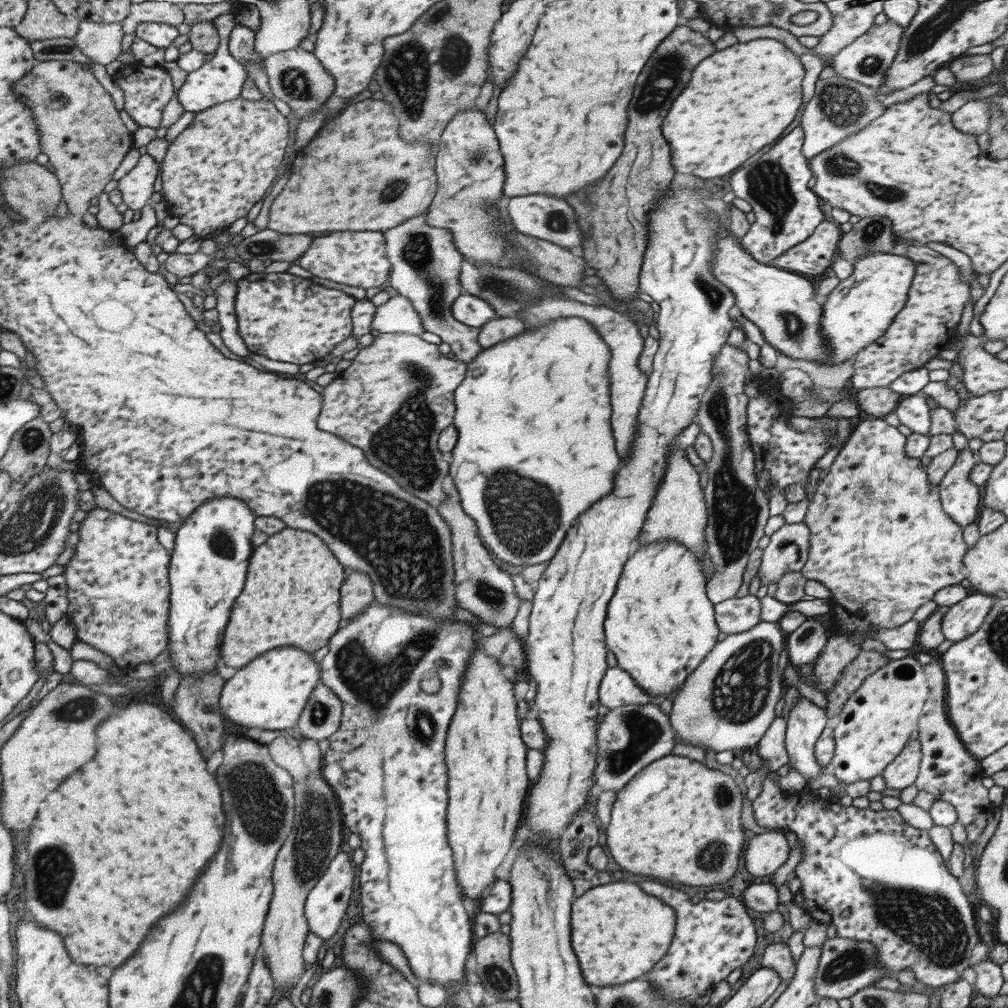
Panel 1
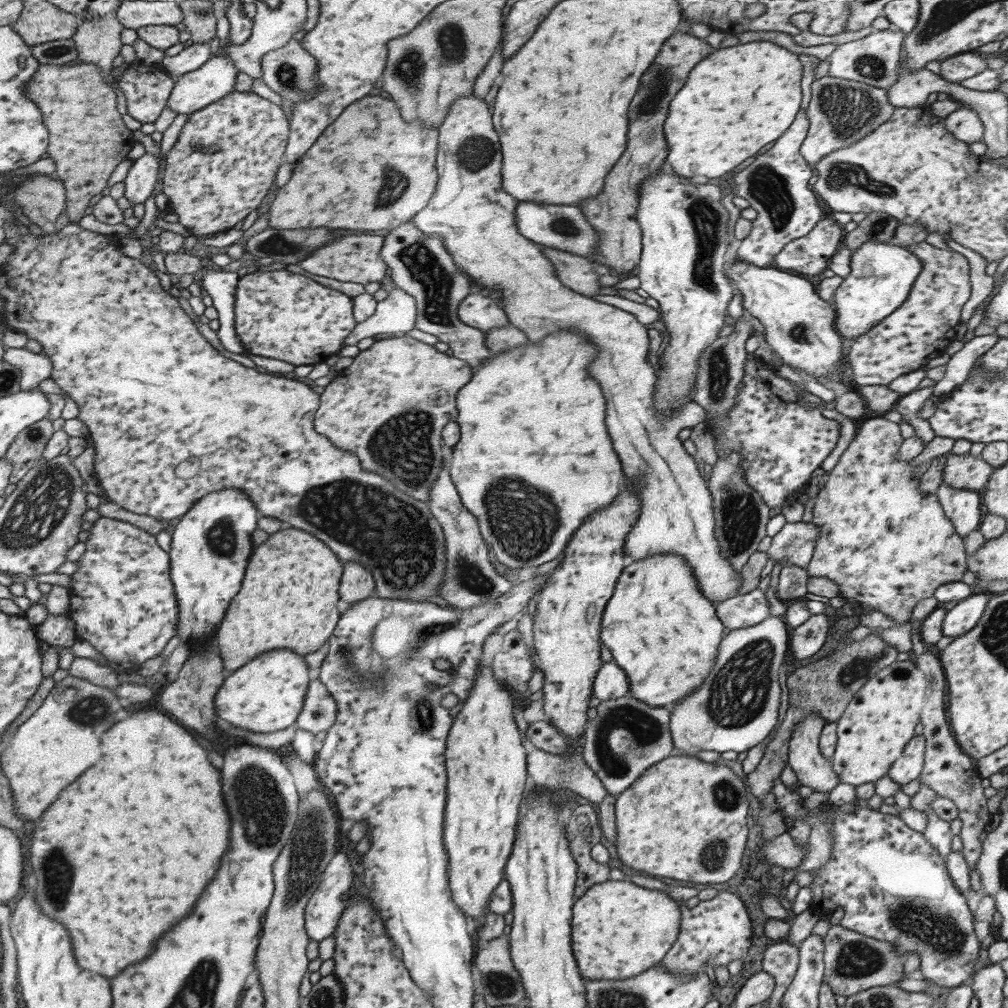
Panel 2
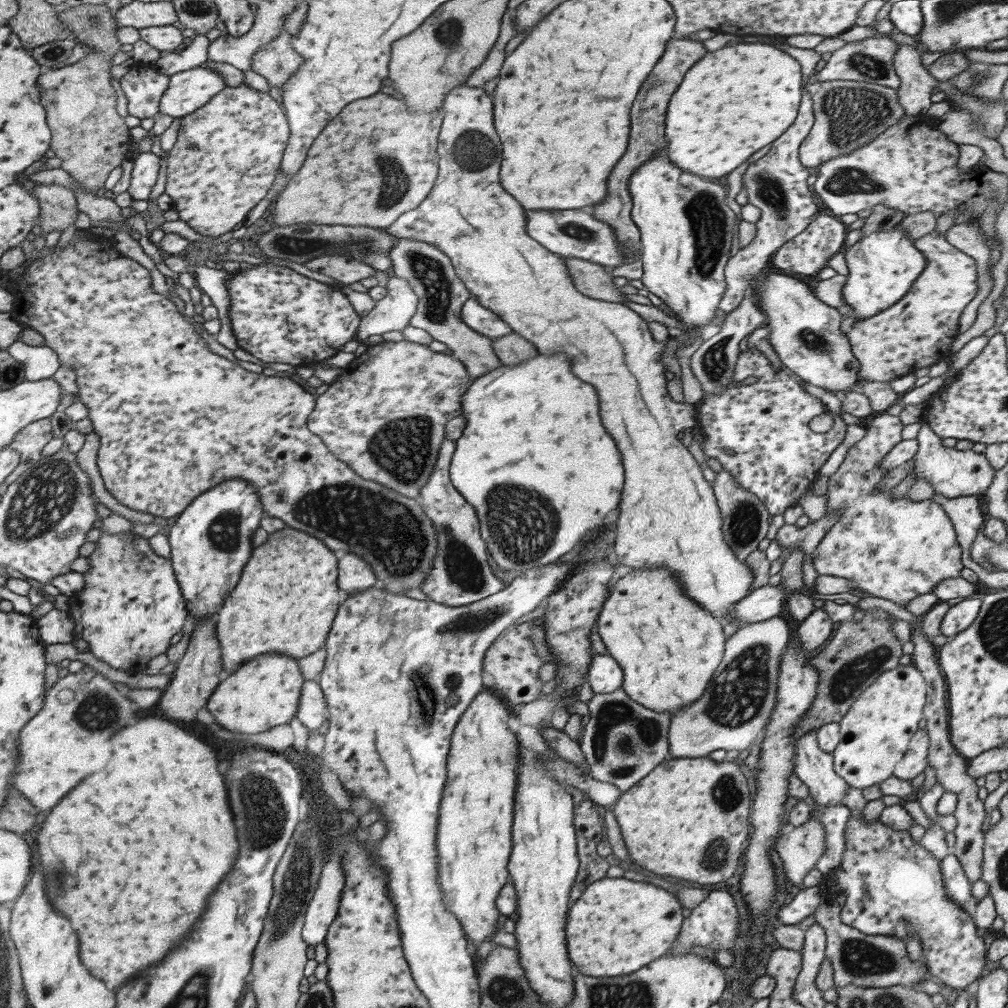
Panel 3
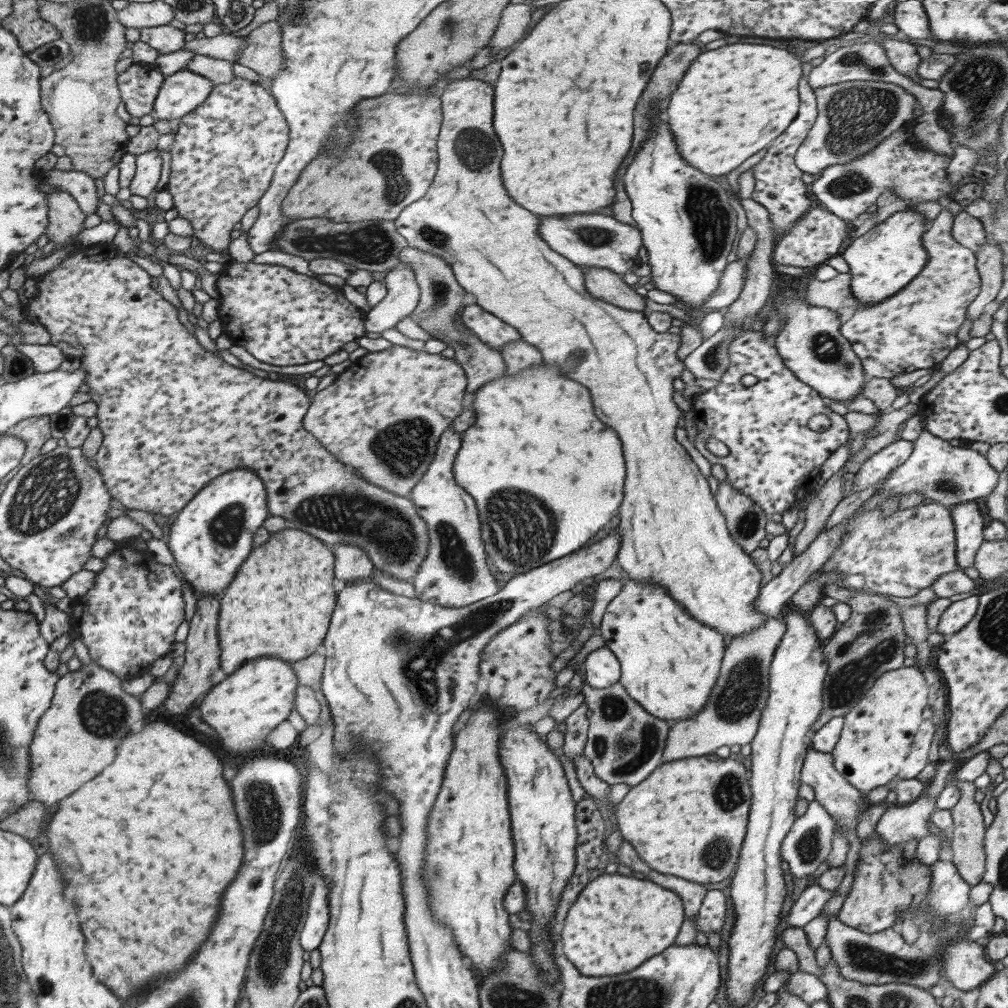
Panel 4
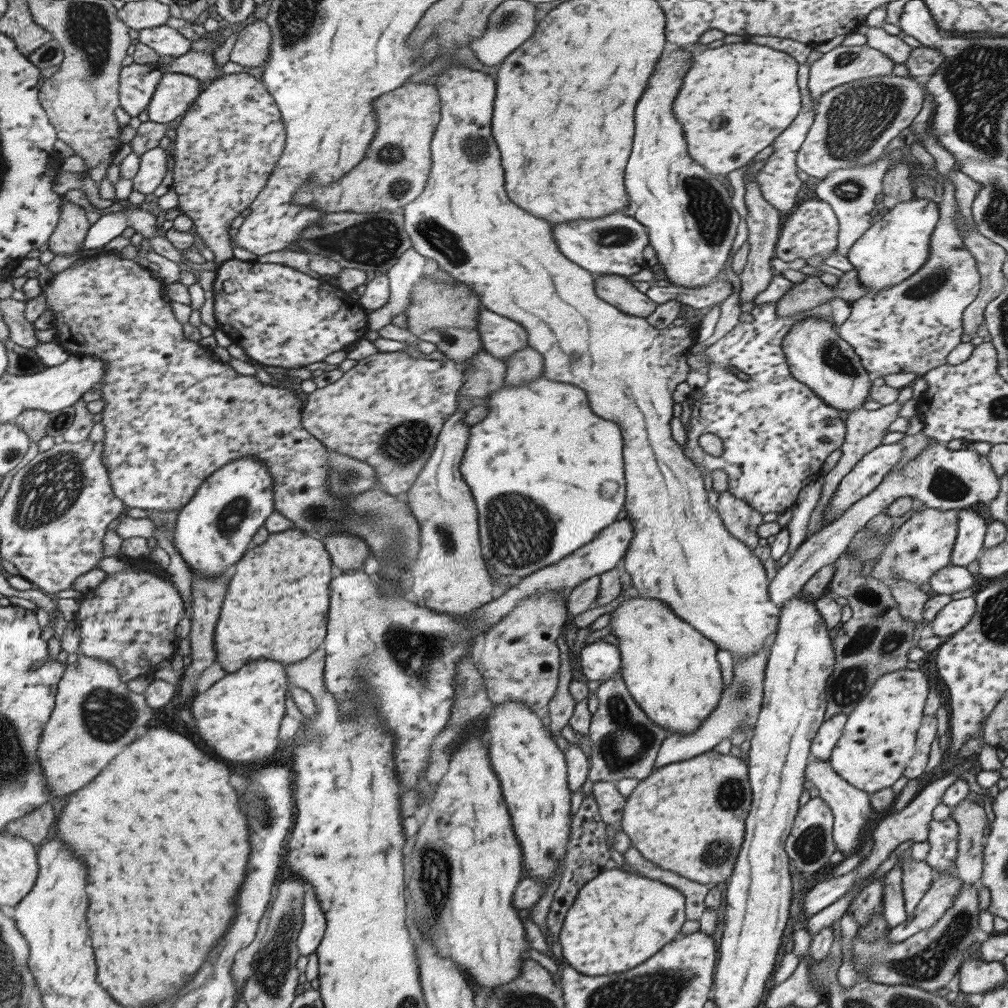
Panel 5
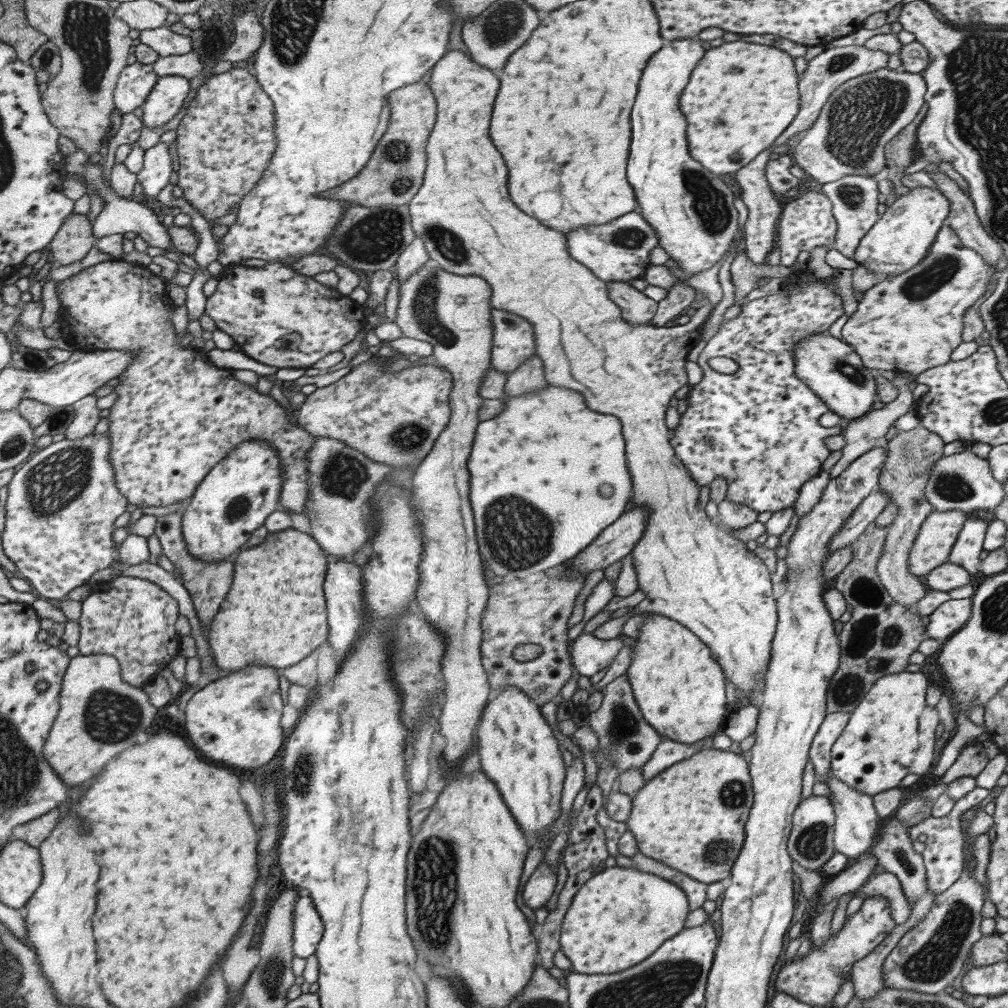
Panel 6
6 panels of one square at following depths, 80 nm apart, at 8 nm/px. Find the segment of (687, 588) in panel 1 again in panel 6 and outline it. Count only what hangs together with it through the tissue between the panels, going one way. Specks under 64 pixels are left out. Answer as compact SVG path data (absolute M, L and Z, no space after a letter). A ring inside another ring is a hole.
M649 613L632 646L626 670L632 697L642 717L662 739L689 745L721 732L727 702L724 674L704 642L682 624Z

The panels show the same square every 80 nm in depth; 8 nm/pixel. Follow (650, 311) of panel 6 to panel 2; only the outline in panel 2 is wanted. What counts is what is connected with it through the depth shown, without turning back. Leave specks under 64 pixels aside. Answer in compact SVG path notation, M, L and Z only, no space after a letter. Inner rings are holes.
M539 245L540 251L548 257L553 265L556 277L567 288L585 297L597 294L597 279L600 277L594 272L595 263L589 258L574 255L568 252L558 251Z

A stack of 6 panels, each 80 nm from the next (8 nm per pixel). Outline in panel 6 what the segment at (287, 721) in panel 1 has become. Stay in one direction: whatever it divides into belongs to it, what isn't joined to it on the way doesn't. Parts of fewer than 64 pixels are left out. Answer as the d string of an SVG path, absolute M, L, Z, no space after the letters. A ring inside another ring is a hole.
M247 665L208 683L201 690L196 688L181 718L185 720L185 732L193 748L213 762L237 768L259 768L269 762L283 742L277 672L270 666Z

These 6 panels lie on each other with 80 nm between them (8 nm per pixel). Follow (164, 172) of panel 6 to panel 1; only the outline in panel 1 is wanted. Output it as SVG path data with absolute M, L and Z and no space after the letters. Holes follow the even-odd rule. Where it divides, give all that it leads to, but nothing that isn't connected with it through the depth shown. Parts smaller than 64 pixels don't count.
M147 153L141 154L135 166L117 181L122 203L129 210L140 210L149 202L158 163Z

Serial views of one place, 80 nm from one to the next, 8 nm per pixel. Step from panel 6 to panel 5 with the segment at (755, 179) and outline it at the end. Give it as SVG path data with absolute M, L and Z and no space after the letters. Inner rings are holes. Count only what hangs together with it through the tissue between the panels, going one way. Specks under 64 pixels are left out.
M753 179L750 183L743 180L745 186L744 204L747 209L745 219L748 230L746 240L749 243L749 250L746 256L745 268L738 274L740 290L738 294L738 302L743 305L747 302L753 303L753 298L763 292L767 288L767 284L771 282L772 269L770 260L774 256L774 248L780 231L781 216L778 212L764 199L761 198L758 191L758 184Z

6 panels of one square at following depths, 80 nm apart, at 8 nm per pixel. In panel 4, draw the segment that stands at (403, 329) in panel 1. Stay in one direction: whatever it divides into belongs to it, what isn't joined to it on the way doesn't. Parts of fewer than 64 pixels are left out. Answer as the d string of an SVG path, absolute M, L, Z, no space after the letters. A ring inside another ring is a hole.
M397 264L395 270L389 271L384 277L383 283L386 288L385 296L373 305L364 314L364 332L383 332L383 330L389 330L393 328L399 320L403 320L405 316L414 312L414 308L418 303L418 286L414 279L414 274L411 271L409 265Z

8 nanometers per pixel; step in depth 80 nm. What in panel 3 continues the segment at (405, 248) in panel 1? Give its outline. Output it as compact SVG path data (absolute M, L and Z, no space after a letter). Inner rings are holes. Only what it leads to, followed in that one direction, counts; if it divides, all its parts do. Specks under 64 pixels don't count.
M396 237L394 245L388 250L388 259L391 262L394 276L404 278L418 298L416 311L410 319L409 325L413 326L413 328L425 330L427 334L431 335L432 340L443 342L446 348L451 350L451 356L463 363L472 380L500 366L501 362L491 348L492 340L481 333L475 332L460 319L460 308L471 294L457 278L446 254L443 254L434 244L409 240L405 237Z

